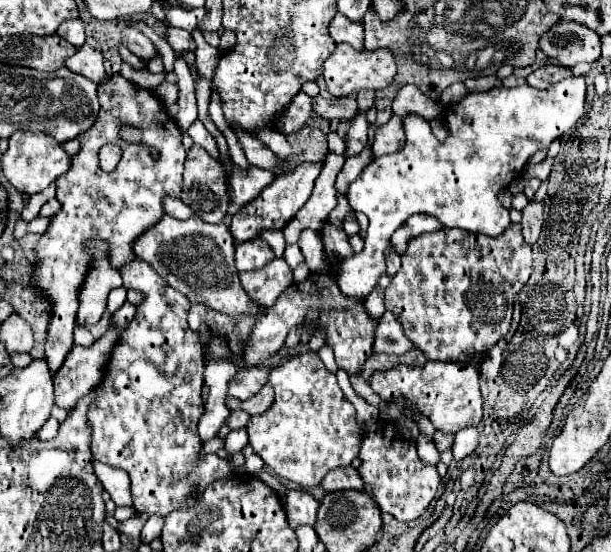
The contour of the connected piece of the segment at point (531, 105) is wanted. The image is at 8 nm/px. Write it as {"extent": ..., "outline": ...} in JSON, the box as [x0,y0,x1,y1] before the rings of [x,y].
{"extent":[337,76,585,300],"outline":[[[569,76],[549,90],[537,90],[531,86],[517,86],[517,88],[491,88],[479,94],[467,94],[457,104],[447,107],[446,121],[449,135],[445,141],[439,142],[427,120],[419,116],[403,118],[407,144],[401,152],[385,154],[373,158],[371,164],[361,172],[361,176],[349,186],[347,200],[353,212],[363,212],[369,218],[365,248],[353,258],[345,258],[337,266],[337,286],[339,290],[355,300],[365,300],[365,296],[377,286],[381,274],[385,274],[385,248],[389,246],[391,234],[405,224],[405,220],[413,214],[427,214],[435,216],[447,228],[461,228],[479,232],[485,236],[499,236],[511,224],[509,210],[501,206],[497,194],[505,190],[519,174],[523,172],[529,156],[533,156],[541,148],[549,148],[555,138],[561,138],[567,130],[571,130],[577,120],[585,112],[585,76]]]}

